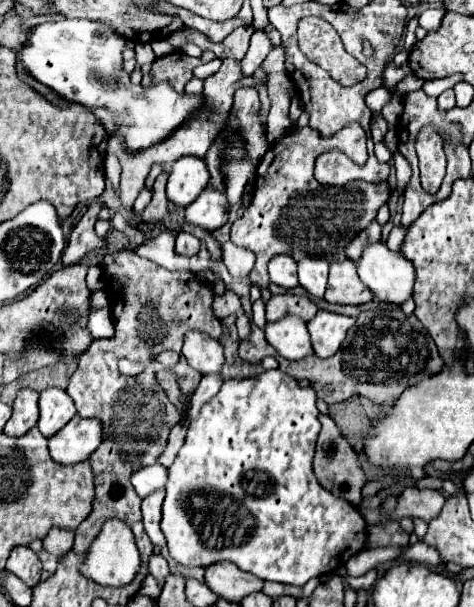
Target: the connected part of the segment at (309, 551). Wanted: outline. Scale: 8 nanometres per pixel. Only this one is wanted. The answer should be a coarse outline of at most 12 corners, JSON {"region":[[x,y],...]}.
{"region":[[227,379],[167,469],[185,567],[303,587],[367,525],[313,475],[315,391]]}

